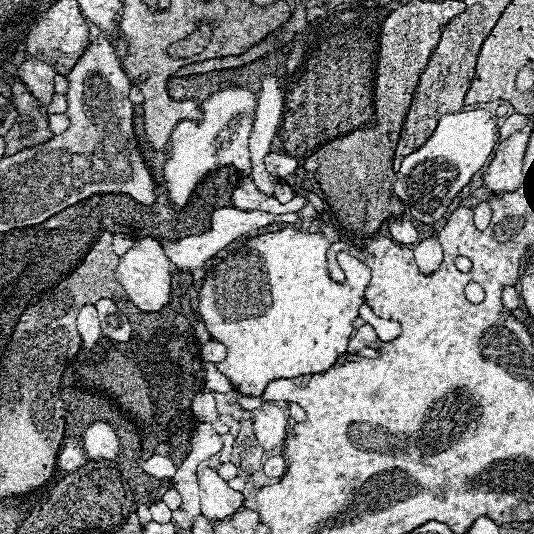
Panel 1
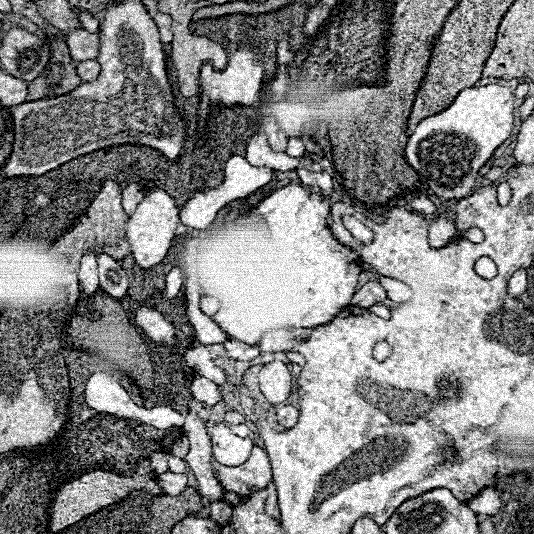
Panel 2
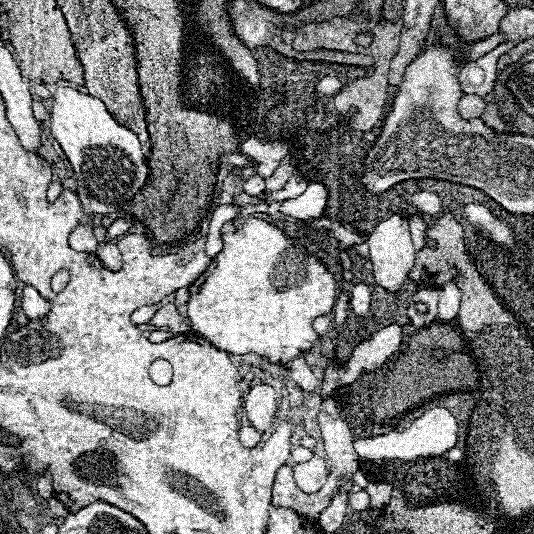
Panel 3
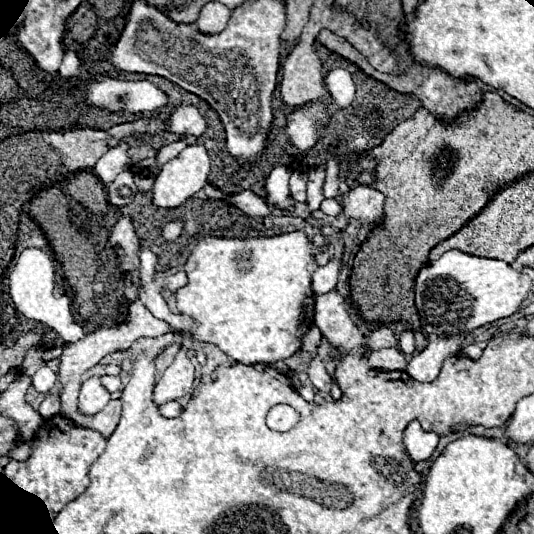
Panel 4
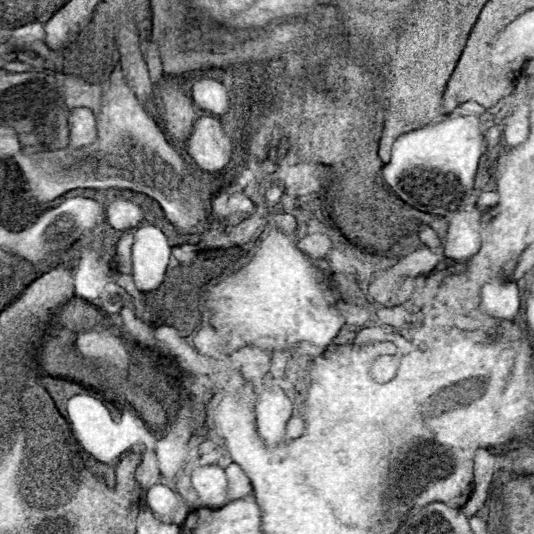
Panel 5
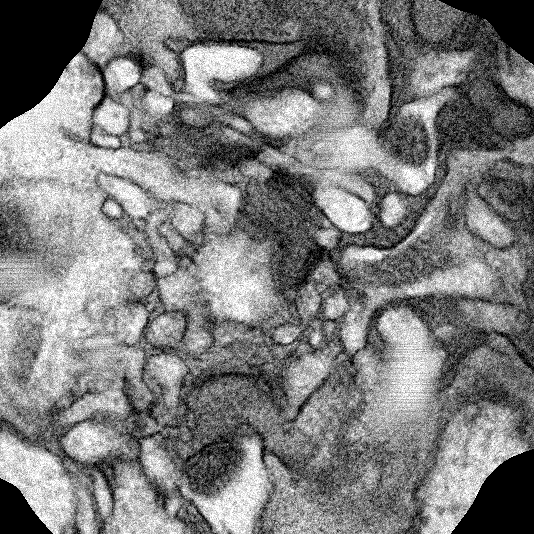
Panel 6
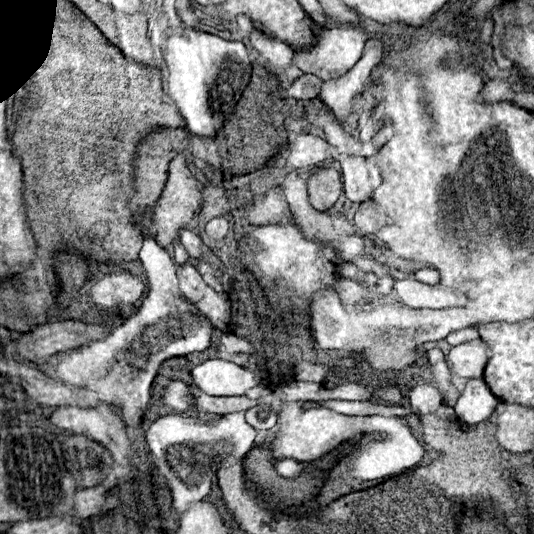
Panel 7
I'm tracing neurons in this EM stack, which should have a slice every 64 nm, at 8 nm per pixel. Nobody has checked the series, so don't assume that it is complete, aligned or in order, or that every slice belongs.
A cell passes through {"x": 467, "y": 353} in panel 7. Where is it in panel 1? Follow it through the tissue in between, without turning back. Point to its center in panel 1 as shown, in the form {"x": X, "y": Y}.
{"x": 216, "y": 500}

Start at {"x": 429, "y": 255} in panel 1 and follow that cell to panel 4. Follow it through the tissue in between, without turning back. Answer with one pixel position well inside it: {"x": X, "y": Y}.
{"x": 389, "y": 360}

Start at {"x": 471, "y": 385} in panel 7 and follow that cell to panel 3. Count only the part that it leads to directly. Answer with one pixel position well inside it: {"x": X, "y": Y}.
{"x": 359, "y": 501}

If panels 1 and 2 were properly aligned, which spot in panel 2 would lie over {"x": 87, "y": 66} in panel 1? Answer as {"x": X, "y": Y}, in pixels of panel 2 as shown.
{"x": 116, "y": 8}

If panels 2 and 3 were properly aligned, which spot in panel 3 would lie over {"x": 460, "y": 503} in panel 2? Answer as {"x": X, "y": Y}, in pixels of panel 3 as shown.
{"x": 80, "y": 511}

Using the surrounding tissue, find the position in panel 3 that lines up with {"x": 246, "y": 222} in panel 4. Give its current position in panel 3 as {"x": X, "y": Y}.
{"x": 308, "y": 243}

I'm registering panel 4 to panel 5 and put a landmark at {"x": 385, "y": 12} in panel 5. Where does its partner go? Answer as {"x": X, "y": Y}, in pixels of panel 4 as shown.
{"x": 529, "y": 145}

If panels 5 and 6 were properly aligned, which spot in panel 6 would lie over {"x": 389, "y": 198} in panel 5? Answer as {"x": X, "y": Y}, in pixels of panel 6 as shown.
{"x": 235, "y": 433}

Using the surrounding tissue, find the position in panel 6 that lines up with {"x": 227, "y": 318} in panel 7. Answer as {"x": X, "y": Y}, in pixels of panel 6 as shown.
{"x": 316, "y": 261}

